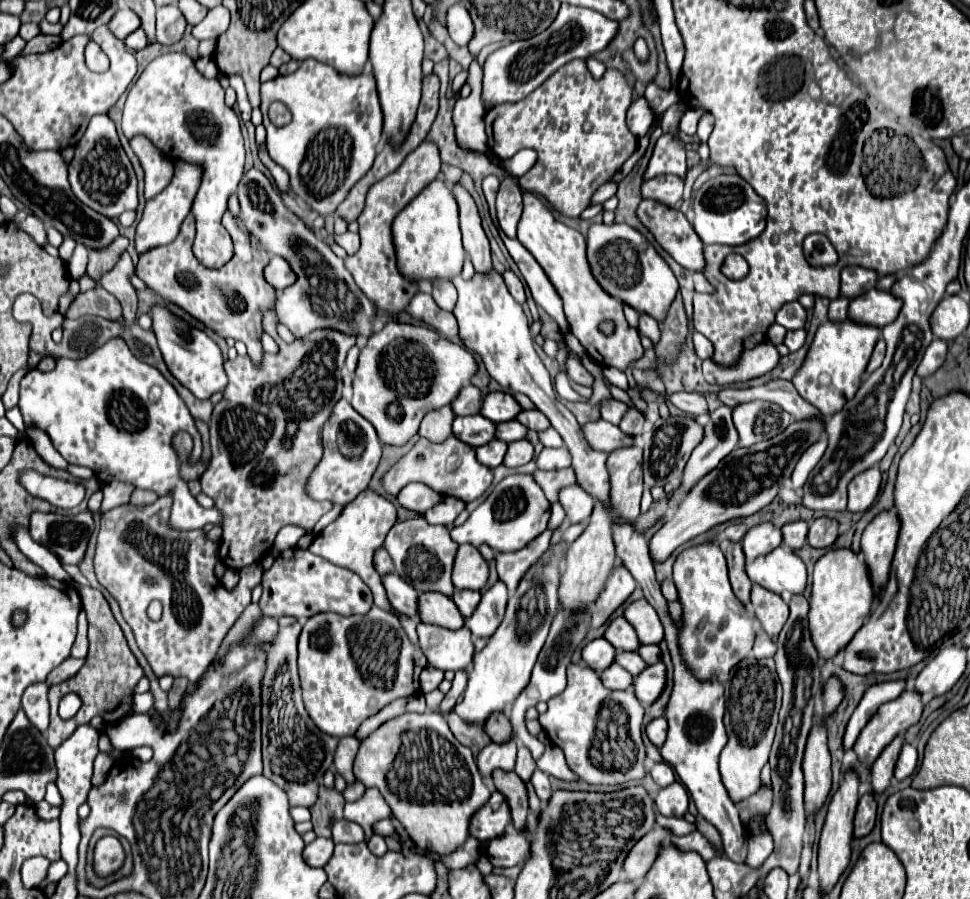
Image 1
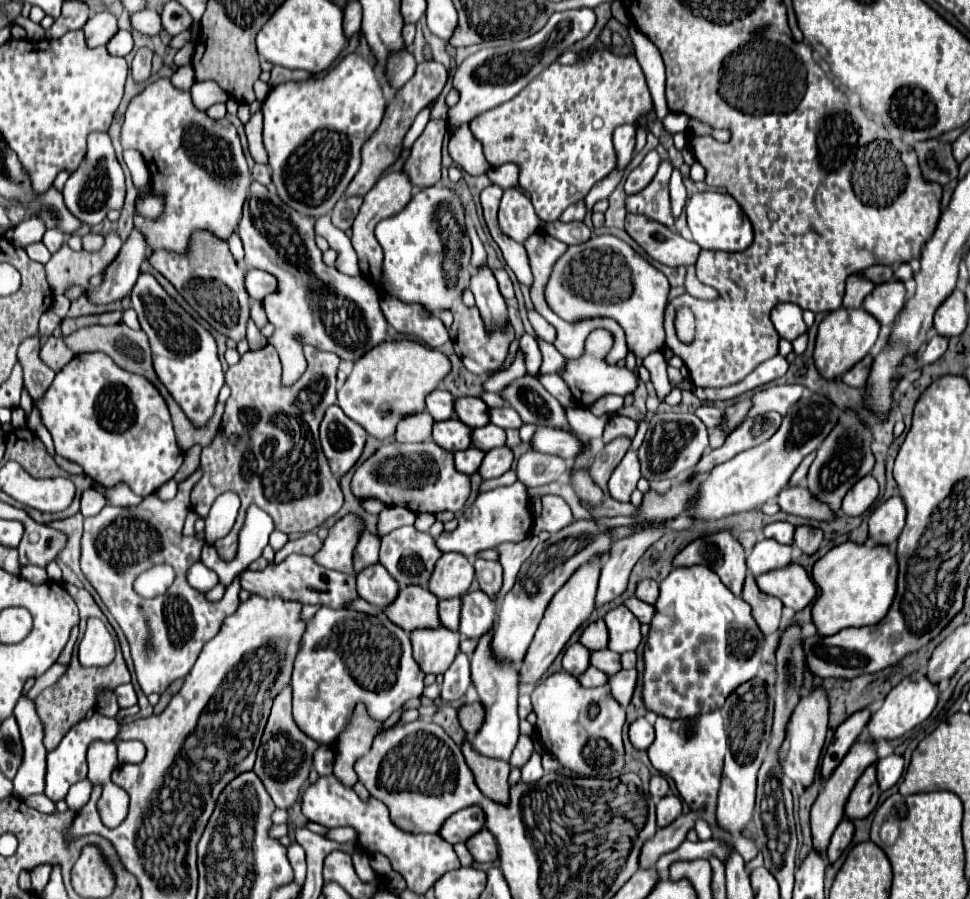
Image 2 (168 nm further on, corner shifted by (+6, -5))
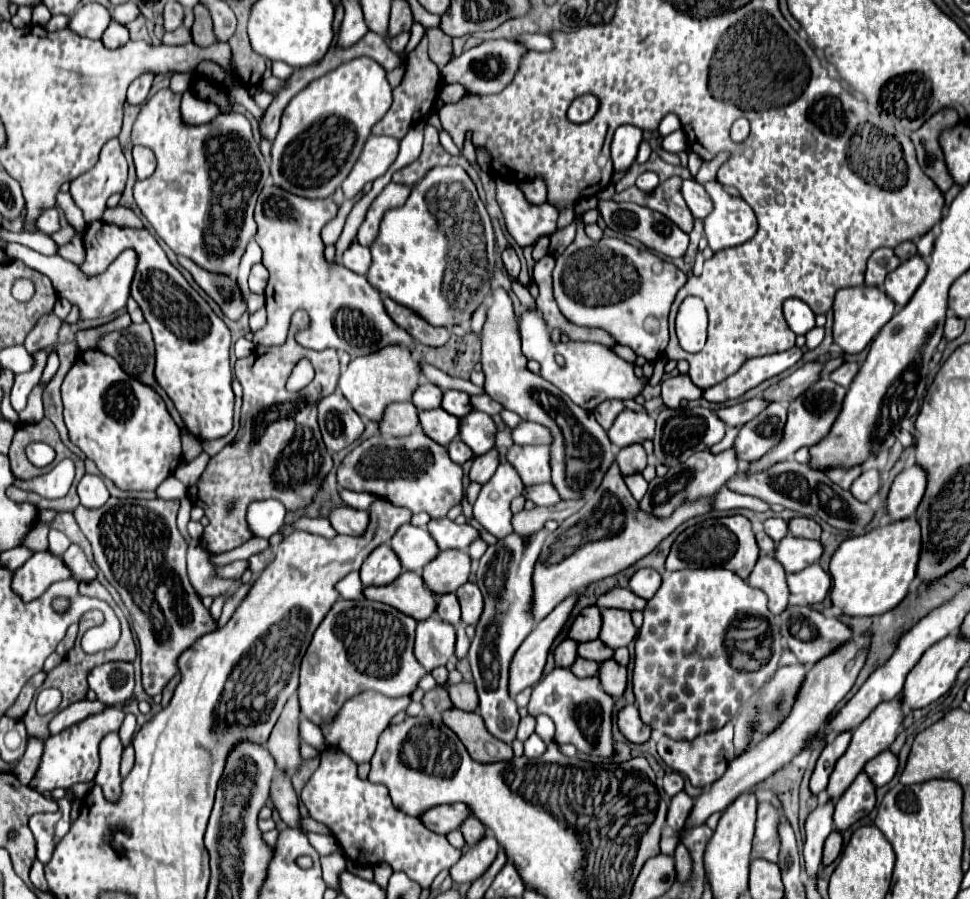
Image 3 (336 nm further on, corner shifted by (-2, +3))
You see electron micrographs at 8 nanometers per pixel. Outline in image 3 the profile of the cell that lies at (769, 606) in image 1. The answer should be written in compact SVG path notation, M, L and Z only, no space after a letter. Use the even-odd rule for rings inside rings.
M760 556L748 578L748 584L752 588L760 588L768 596L768 608L774 616L780 616L782 610L786 610L786 606L788 606L790 590L786 586L784 576L786 574L784 574L782 566L774 558Z

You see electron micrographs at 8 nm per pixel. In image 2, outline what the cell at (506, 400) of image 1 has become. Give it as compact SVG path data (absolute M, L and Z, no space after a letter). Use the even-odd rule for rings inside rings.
M458 398L454 400L454 414L460 422L466 422L470 428L480 428L488 424L486 418L488 406L480 398Z

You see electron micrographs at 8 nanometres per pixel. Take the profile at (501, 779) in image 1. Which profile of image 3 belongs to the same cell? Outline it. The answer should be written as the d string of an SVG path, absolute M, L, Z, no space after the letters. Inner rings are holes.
M450 710L444 714L444 722L458 734L462 744L466 746L468 754L480 762L508 762L512 760L512 746L496 740L484 726L482 716L478 712L464 712L464 710Z

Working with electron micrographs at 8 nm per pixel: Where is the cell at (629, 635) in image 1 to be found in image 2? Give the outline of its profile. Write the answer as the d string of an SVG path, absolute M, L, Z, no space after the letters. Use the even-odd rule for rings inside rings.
M596 620L596 622L588 624L582 630L578 642L582 646L586 646L588 650L604 650L606 648L606 624L602 620Z

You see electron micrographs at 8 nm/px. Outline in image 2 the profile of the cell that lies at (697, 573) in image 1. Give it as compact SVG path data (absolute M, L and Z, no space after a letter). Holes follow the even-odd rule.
M706 566L674 568L666 580L660 582L660 594L654 604L654 618L644 644L644 672L642 672L642 702L644 708L656 716L670 720L692 718L714 712L724 706L724 700L744 682L756 678L762 664L764 634L752 618L752 608L734 596Z

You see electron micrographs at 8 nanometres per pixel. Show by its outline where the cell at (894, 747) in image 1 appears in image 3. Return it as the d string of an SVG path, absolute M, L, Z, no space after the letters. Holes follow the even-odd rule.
M860 772L856 780L850 784L850 788L836 802L834 810L836 830L844 832L854 822L868 816L874 806L876 806L876 786L870 782L870 778L866 778L866 774Z

